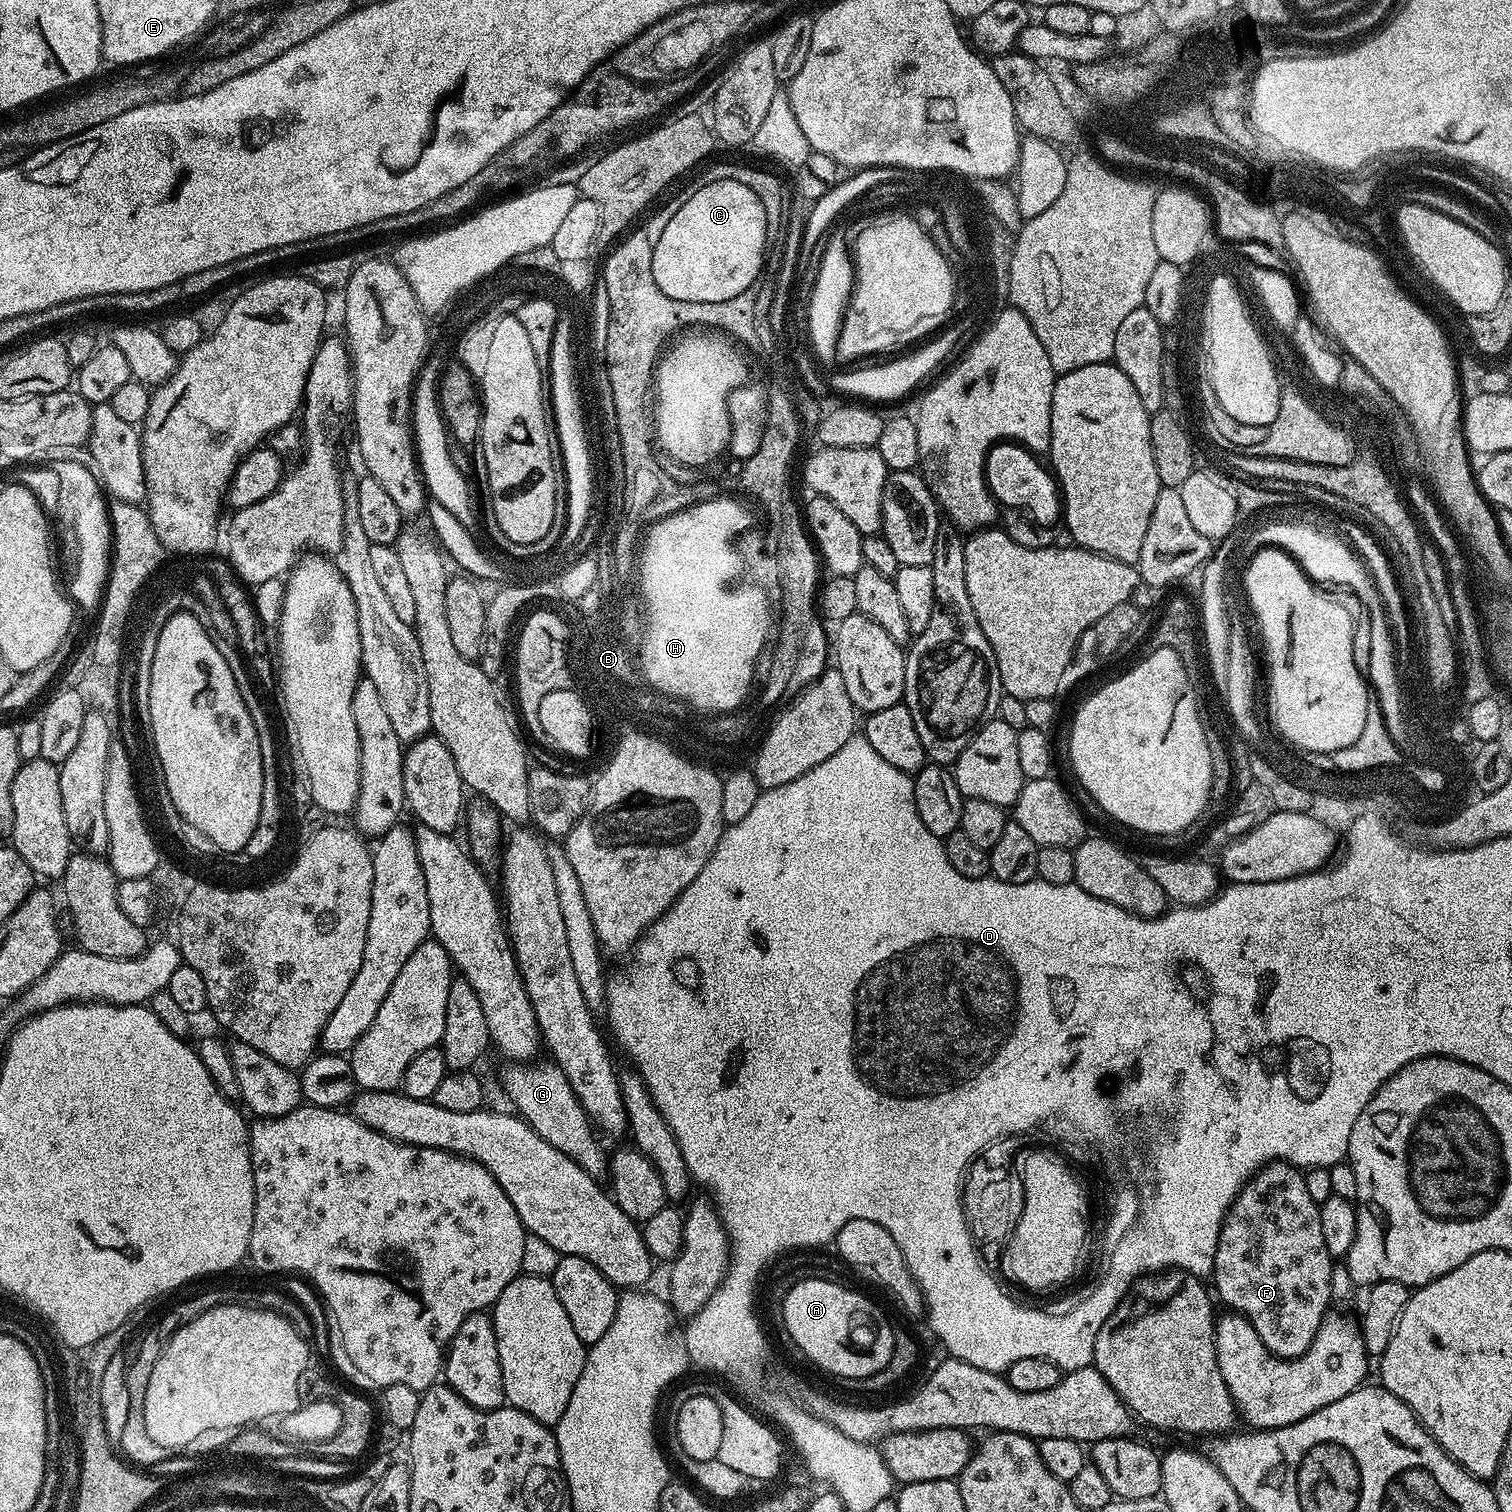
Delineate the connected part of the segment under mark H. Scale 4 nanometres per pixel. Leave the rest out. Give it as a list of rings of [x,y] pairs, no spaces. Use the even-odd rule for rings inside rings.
[[[717,498],[714,500],[704,500],[701,504],[693,504],[690,508],[683,508],[677,515],[671,515],[666,520],[655,522],[647,529],[646,535],[642,540],[642,551],[638,556],[638,574],[644,580],[642,588],[648,595],[648,605],[651,611],[651,627],[649,628],[649,645],[644,651],[645,667],[648,675],[652,677],[653,683],[666,688],[668,691],[677,692],[677,695],[689,696],[693,703],[700,704],[701,707],[722,708],[725,712],[737,711],[737,707],[748,696],[748,691],[754,686],[754,680],[749,675],[752,667],[753,656],[756,649],[760,647],[760,642],[770,633],[770,625],[765,621],[765,602],[764,596],[755,593],[754,595],[744,596],[741,592],[725,591],[725,565],[734,562],[731,559],[728,540],[732,539],[733,533],[739,532],[748,523],[746,507],[744,504],[734,502],[730,498]]]

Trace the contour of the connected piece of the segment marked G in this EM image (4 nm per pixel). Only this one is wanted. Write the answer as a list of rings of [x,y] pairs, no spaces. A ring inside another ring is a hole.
[[[543,1059],[509,1063],[512,1065],[505,1070],[504,1084],[502,1083],[504,1096],[528,1125],[542,1138],[546,1138],[550,1146],[554,1146],[554,1150],[562,1150],[562,1154],[578,1162],[578,1166],[582,1166],[586,1174],[597,1178],[607,1177],[610,1172],[610,1156],[607,1151],[604,1153],[603,1146],[596,1141],[597,1133],[592,1121],[584,1113],[583,1106],[578,1102],[566,1074],[559,1065],[551,1059]]]

